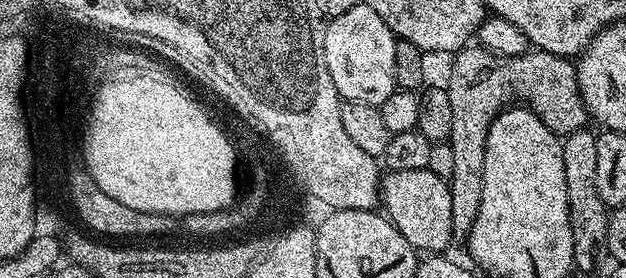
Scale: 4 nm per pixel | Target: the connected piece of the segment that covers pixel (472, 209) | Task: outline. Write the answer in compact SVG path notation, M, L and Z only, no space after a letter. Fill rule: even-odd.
M470 44L465 49L457 51L452 62L453 67L449 70L449 83L447 83L451 100L451 136L448 143L451 152L455 152L455 172L449 182L451 228L454 239L465 240L468 239L469 230L475 224L475 216L479 216L479 200L483 200L483 164L487 132L502 110L514 103L524 104L532 108L539 116L539 120L543 120L543 124L547 124L547 128L551 128L551 132L555 132L558 136L586 129L590 117L579 92L576 65L570 59L558 54L533 48L514 58L501 58L490 50L484 50L480 44Z

